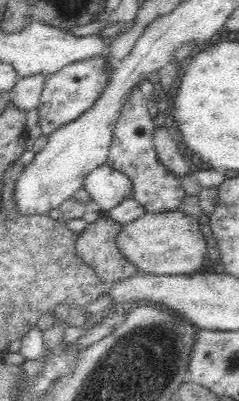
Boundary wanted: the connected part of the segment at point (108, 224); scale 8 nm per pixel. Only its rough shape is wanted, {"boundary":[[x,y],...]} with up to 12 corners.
{"boundary":[[102,215],[76,255],[108,287],[139,273],[116,247],[120,223]]}

